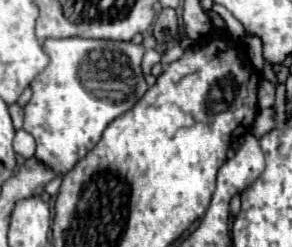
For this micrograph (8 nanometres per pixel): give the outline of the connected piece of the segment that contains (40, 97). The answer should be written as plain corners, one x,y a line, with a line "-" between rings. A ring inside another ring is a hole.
72,37
46,39
42,49
50,63
30,83
32,99
24,107
24,129
36,139
36,157
64,175
100,141
104,129
146,93
140,67
144,47
132,41

